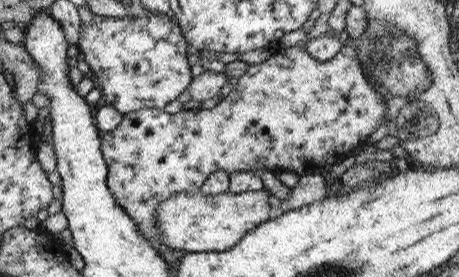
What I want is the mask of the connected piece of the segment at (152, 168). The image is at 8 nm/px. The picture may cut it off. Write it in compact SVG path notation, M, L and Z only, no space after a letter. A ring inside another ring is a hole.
M294 45L283 49L283 52L272 54L272 57L267 58L261 64L251 64L247 66L245 74L238 76L237 83L233 84L233 89L223 97L215 106L207 109L188 109L186 111L179 110L176 113L168 114L164 109L160 108L142 108L139 110L129 111L123 115L121 122L113 129L100 132L100 145L102 157L104 158L107 174L106 185L111 193L111 197L115 199L115 203L119 205L130 220L136 224L138 232L146 238L146 240L157 249L163 248L160 242L160 230L156 227L156 208L161 201L165 201L167 197L177 193L197 193L200 190L204 180L208 179L210 174L222 170L230 175L233 172L241 172L249 170L256 172L256 168L266 168L275 175L280 172L288 171L295 173L298 176L320 174L323 171L329 170L335 162L341 158L347 157L356 146L367 143L367 136L373 132L379 124L384 122L384 112L386 112L385 103L382 101L381 95L376 91L373 85L370 85L368 78L364 75L357 58L357 49L349 45L343 45L339 49L339 53L335 54L331 59L319 62L313 60L307 54L303 45Z

